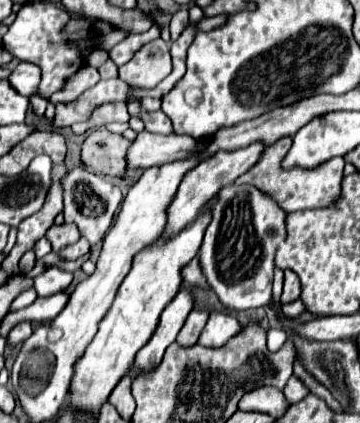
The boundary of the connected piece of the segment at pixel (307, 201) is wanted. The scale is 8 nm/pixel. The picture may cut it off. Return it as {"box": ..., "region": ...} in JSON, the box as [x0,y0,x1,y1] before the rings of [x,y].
{"box":[237,137,343,211],"region":[[[281,137],[271,147],[263,151],[263,157],[253,165],[251,171],[243,173],[237,183],[251,183],[259,187],[261,191],[275,197],[275,201],[287,211],[303,211],[303,209],[319,209],[325,205],[333,205],[339,199],[341,183],[343,183],[343,157],[333,157],[331,161],[325,161],[325,165],[319,165],[319,169],[281,169],[283,157],[291,149],[293,137]]]}

